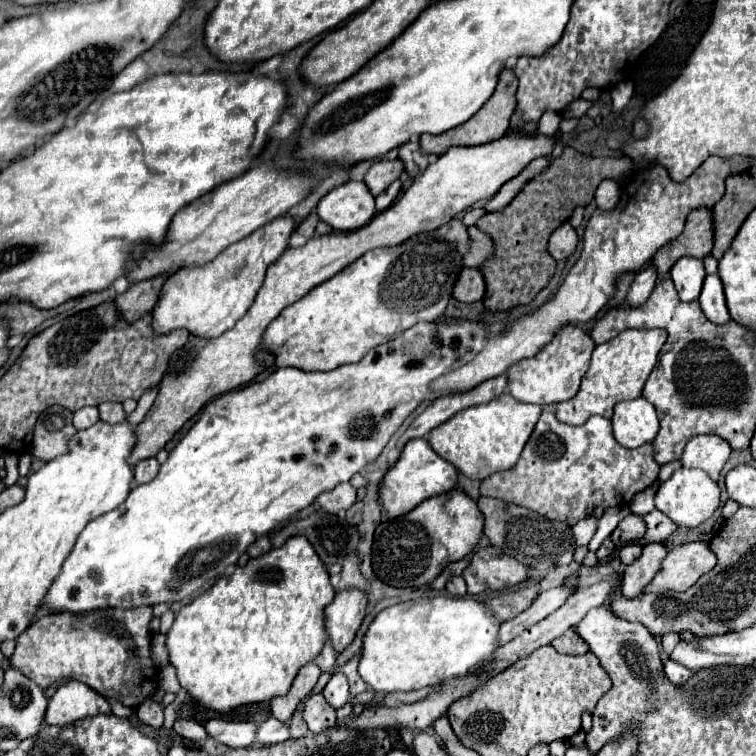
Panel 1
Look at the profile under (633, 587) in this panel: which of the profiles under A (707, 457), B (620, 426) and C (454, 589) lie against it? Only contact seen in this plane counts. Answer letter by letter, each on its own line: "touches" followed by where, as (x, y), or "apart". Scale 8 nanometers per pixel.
A: apart
B: apart
C: apart

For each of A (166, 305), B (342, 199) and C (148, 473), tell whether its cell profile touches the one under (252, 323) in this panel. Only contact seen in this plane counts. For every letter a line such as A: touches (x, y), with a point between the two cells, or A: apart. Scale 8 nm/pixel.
A: touches (247, 308)
B: touches (358, 227)
C: touches (143, 459)

